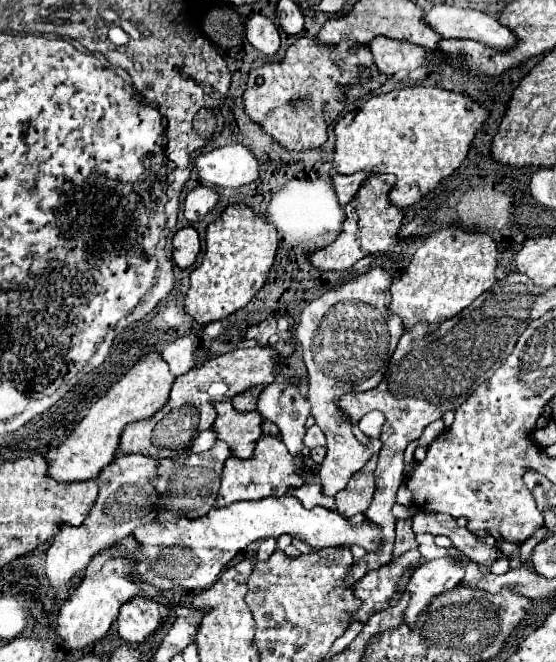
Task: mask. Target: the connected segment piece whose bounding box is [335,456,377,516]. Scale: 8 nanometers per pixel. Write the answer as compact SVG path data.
M373 456L363 470L359 470L355 476L351 476L347 488L339 490L339 494L335 494L337 500L337 510L341 514L347 516L355 516L359 512L365 512L367 506L371 504L371 498L375 494L375 464L377 464L377 456Z

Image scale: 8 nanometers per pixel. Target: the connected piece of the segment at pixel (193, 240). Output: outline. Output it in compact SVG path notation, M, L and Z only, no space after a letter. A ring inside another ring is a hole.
M187 226L173 236L173 262L179 268L189 268L199 254L199 236L195 228Z

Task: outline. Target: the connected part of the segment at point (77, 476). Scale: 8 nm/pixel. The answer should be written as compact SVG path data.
M149 352L145 354L125 378L113 384L105 396L101 396L87 412L87 416L79 422L79 432L71 432L67 440L57 448L57 456L49 466L49 474L57 482L81 482L95 478L103 466L107 466L119 448L119 434L123 426L139 420L151 418L169 398L169 390L173 386L175 376L171 374L167 362L163 362L161 354Z

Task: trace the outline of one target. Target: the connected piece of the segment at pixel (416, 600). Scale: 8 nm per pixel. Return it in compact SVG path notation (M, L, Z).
M437 558L419 566L407 584L407 590L411 592L411 600L405 610L403 622L413 626L417 614L423 608L427 608L431 598L445 590L455 588L463 580L463 576L465 576L465 568L459 566L459 558Z

